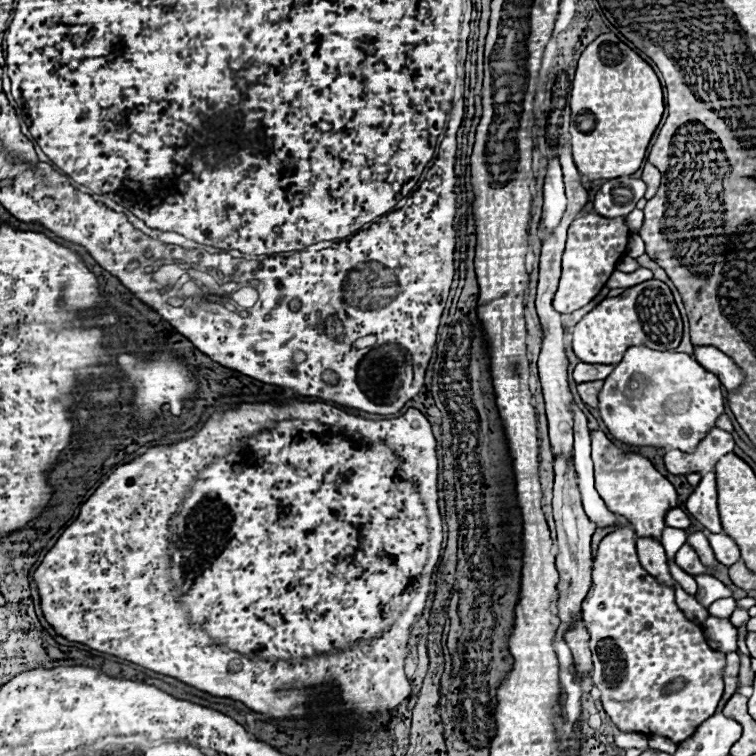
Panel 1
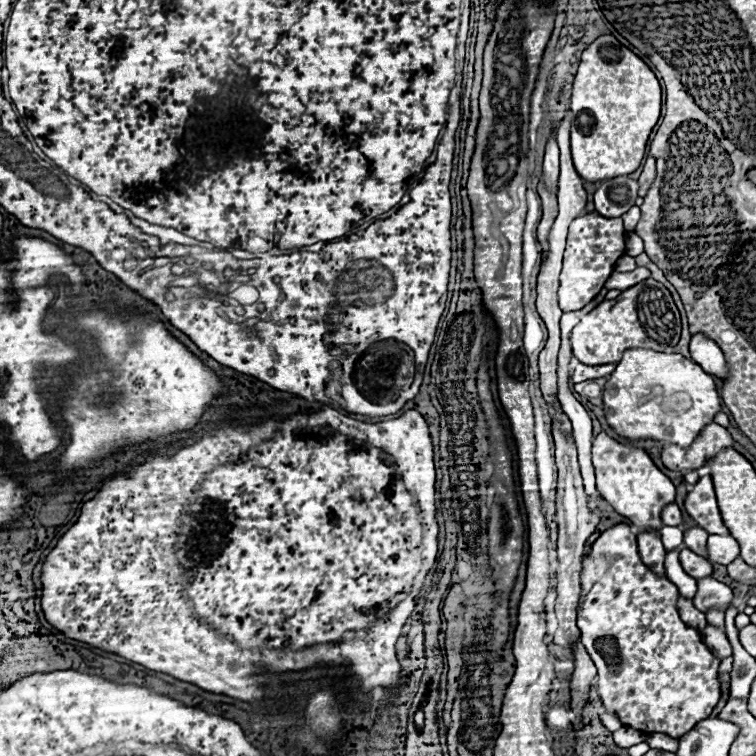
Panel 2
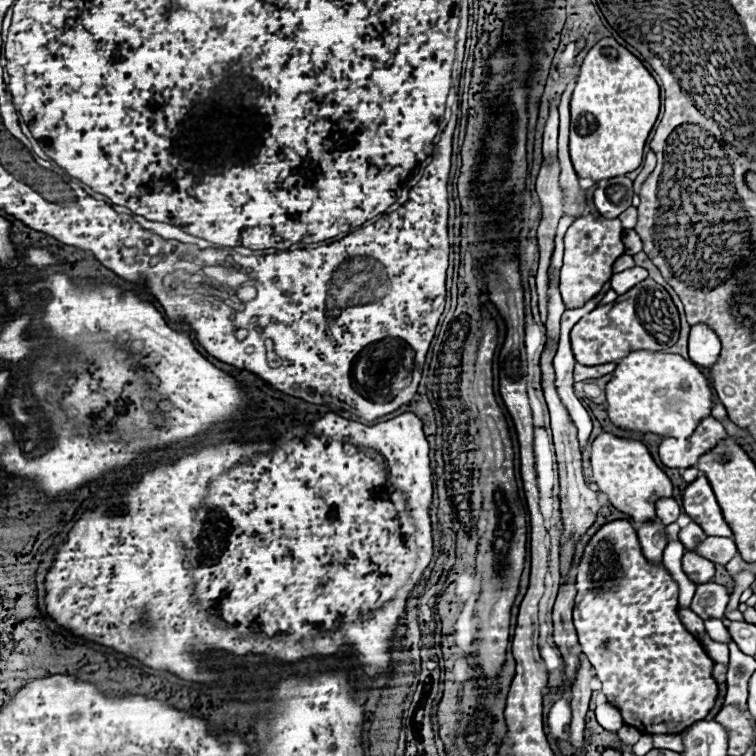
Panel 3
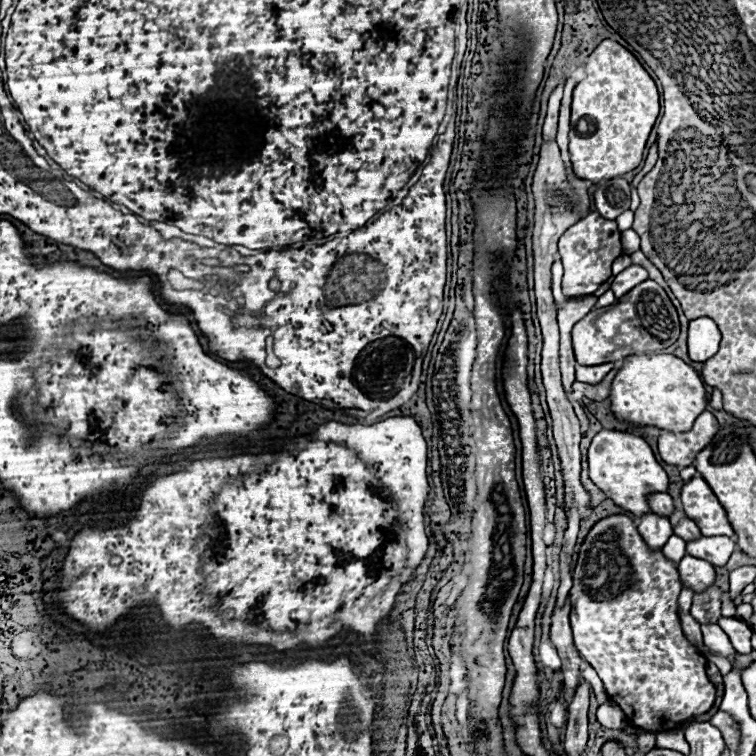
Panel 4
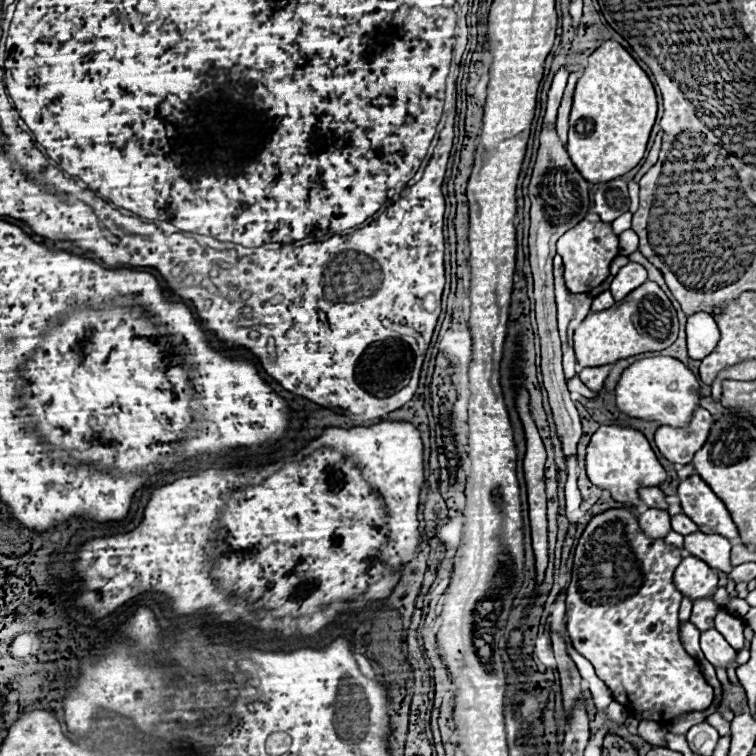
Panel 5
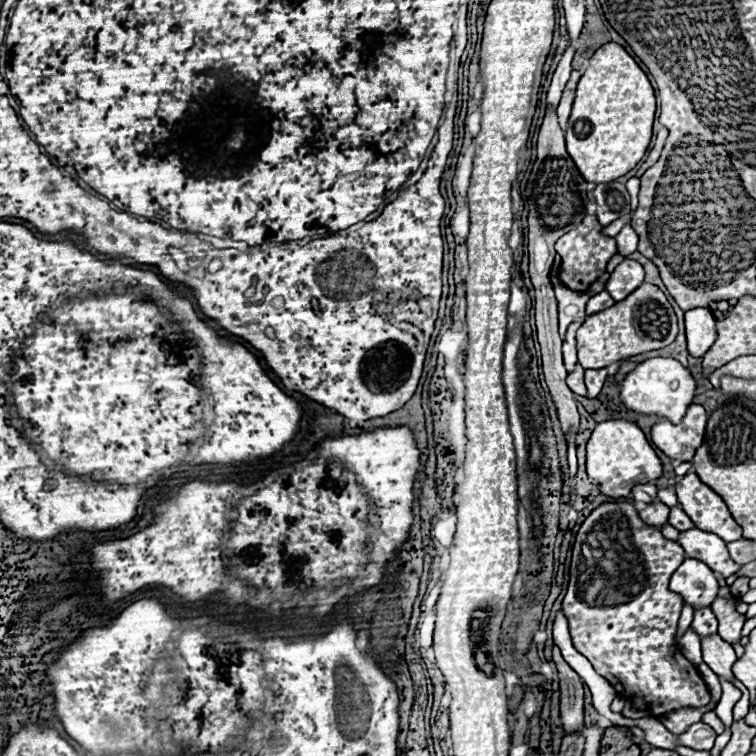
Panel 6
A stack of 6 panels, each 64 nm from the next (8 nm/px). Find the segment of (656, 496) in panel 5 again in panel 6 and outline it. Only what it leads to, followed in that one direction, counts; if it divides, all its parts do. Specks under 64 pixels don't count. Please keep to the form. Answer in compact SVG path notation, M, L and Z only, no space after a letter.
M638 484L632 488L632 500L650 504L656 500L656 492L658 492L658 488L654 484Z

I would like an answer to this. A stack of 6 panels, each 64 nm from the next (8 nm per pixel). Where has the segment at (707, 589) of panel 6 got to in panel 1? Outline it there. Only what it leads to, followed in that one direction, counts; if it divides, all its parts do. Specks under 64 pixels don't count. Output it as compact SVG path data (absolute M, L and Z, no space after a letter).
M684 544L684 546L676 552L676 564L678 564L684 572L688 572L688 574L692 574L692 576L700 576L700 574L706 574L706 572L708 572L706 566L700 562L700 558L696 556L696 552L694 552L688 544Z

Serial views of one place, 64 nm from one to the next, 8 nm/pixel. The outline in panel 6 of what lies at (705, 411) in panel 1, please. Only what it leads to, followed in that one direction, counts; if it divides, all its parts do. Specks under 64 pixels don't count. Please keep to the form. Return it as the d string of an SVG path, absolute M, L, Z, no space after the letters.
M648 358L640 362L620 386L620 398L626 408L640 414L656 414L658 418L668 418L678 424L684 418L684 412L692 404L696 382L690 372L674 358Z

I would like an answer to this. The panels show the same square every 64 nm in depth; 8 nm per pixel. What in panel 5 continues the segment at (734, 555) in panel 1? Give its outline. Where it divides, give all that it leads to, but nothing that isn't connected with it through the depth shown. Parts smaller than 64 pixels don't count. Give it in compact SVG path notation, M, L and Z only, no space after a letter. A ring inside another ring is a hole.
M692 532L690 536L684 536L684 550L690 552L690 556L696 556L704 562L708 562L712 568L730 572L730 540L722 536L706 536L700 532ZM722 554L722 556L720 556Z

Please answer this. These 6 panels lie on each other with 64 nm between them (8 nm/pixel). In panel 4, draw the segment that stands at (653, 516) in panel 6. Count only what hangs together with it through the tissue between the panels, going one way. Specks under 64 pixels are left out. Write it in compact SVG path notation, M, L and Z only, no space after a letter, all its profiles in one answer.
M648 512L646 516L640 518L638 532L646 540L646 544L656 550L656 548L662 548L666 544L666 540L672 536L672 526L670 526L668 518Z

